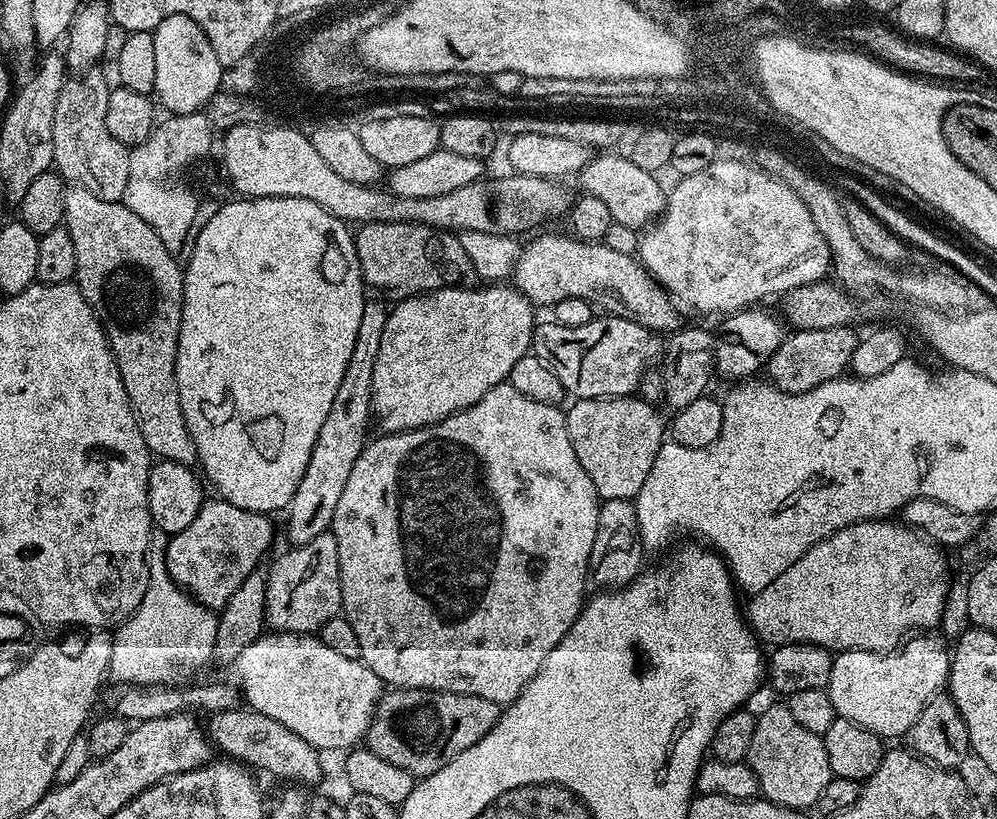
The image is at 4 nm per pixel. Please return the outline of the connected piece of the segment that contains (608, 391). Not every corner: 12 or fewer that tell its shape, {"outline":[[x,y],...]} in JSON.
{"outline":[[551,318],[531,351],[569,397],[633,395],[661,337],[633,320]]}

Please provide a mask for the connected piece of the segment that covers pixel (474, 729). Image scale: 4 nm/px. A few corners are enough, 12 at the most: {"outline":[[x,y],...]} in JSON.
{"outline":[[392,688],[366,746],[423,778],[486,738],[501,705]]}

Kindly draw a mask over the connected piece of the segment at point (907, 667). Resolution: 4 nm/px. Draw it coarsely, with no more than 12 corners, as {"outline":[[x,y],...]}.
{"outline":[[950,648],[839,653],[826,689],[841,720],[911,733],[948,683]]}

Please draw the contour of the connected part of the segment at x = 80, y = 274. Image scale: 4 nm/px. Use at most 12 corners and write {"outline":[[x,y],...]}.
{"outline":[[64,190],[74,283],[149,453],[191,465],[184,268],[123,202]]}

